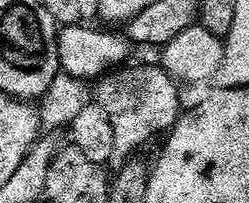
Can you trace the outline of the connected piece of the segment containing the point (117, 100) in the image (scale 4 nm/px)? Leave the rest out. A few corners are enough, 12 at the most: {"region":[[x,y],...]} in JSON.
{"region":[[129,67],[95,84],[115,153],[140,153],[183,112],[164,68]]}

